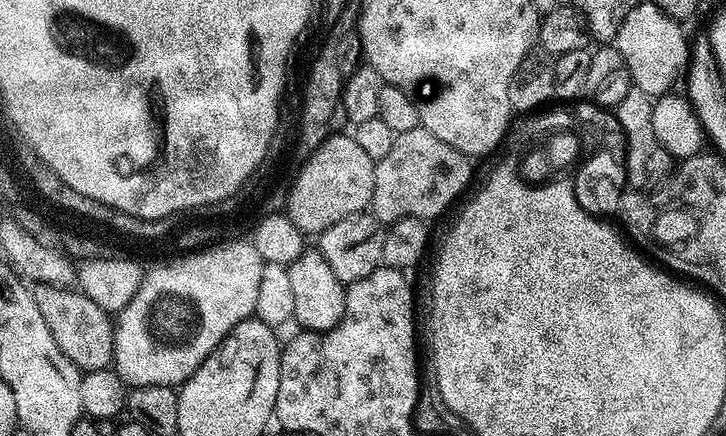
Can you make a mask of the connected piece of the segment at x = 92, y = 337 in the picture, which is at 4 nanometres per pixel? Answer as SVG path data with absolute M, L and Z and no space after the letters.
M37 283L32 288L32 297L38 310L42 310L42 318L46 318L46 326L50 326L50 334L54 334L54 342L58 342L58 350L62 350L62 354L66 354L66 358L70 358L81 373L93 372L112 364L114 320L102 310L102 306L98 306L98 302L79 290L48 283Z

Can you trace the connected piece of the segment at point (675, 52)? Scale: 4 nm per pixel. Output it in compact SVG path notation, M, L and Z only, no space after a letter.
M642 2L626 14L614 47L622 54L630 70L633 85L641 88L648 96L659 98L673 91L676 83L681 83L689 65L690 40L680 29L681 21L675 16L667 16L655 2Z

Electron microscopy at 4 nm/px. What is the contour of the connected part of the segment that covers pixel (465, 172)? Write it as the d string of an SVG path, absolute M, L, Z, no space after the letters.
M423 126L414 130L397 132L394 138L394 146L381 158L375 161L376 173L374 174L374 194L370 211L381 225L393 224L407 216L413 216L425 222L432 222L435 216L440 216L456 200L456 195L472 180L473 161L464 153L459 152L454 146L442 142L442 138L434 138L430 130Z

